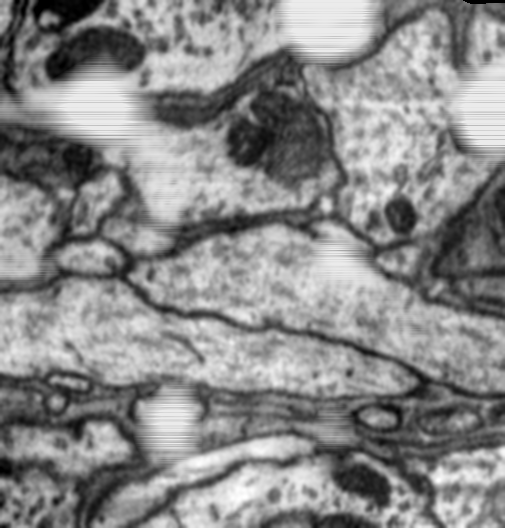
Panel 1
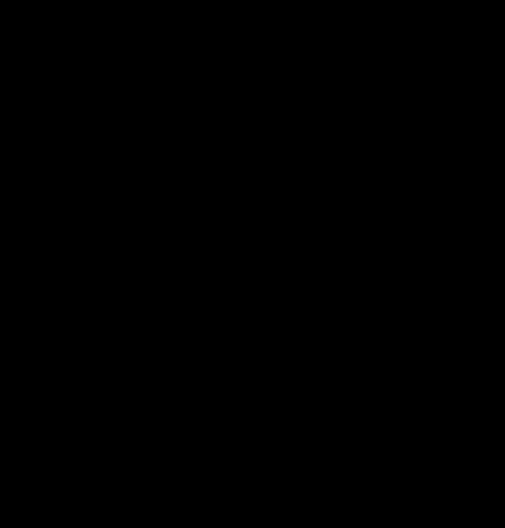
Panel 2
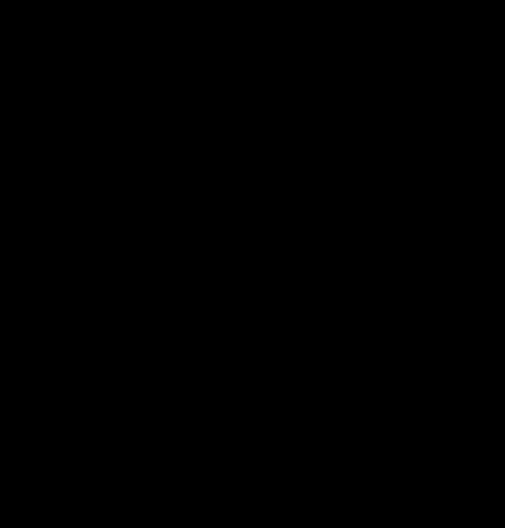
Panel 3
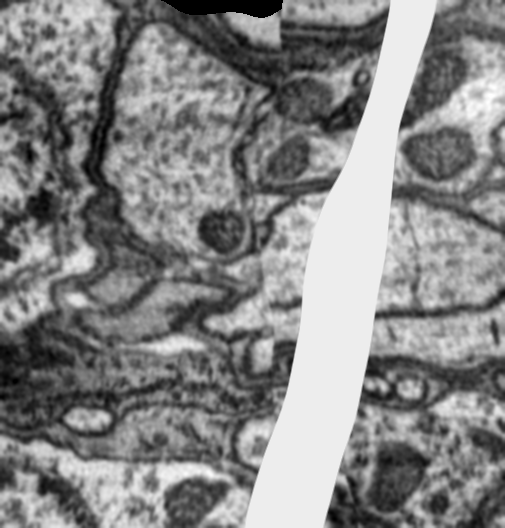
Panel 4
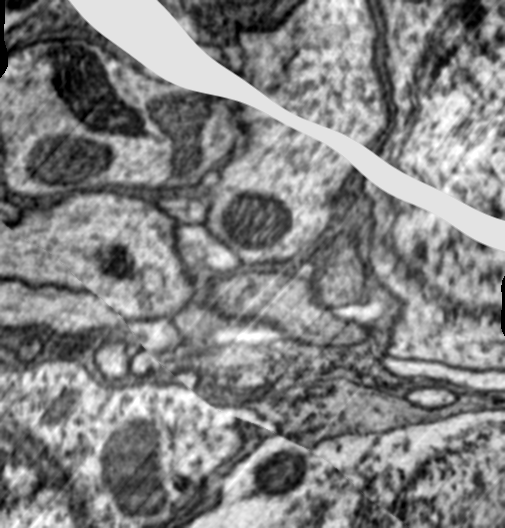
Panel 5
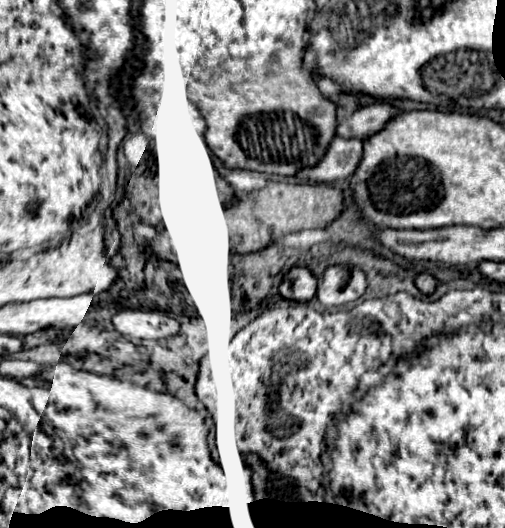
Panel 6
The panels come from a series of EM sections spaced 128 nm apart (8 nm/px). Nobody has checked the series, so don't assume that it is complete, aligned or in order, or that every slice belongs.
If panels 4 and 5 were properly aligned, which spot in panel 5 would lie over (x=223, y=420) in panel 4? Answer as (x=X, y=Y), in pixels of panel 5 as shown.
(x=270, y=409)

